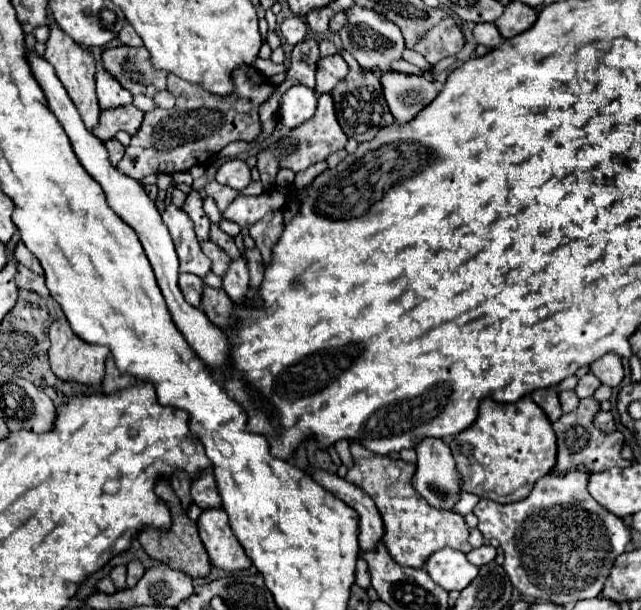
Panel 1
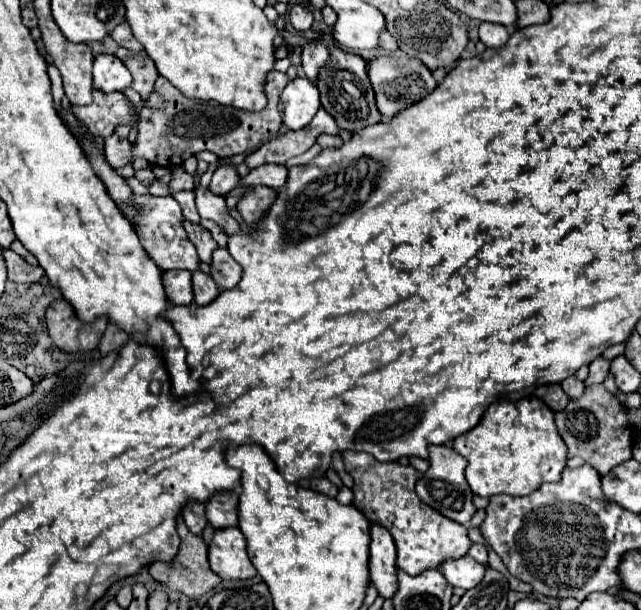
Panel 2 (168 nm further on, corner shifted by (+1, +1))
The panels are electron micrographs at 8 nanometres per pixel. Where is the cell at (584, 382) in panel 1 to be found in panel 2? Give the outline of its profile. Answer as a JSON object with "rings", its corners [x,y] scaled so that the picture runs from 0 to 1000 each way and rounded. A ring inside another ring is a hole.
{"rings":[[[928,587],[922,597],[919,597],[919,616],[913,620],[913,633],[922,633],[922,630],[938,630],[950,613],[950,590],[941,590],[941,587]]]}

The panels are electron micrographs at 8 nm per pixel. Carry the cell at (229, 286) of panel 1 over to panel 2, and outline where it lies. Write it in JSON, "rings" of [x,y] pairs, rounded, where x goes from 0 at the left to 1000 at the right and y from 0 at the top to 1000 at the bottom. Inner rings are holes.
{"rings":[[[339,407],[332,413],[332,430],[329,430],[329,456],[335,459],[335,466],[345,475],[360,475],[370,469],[370,462],[376,459],[376,446],[379,439],[373,436],[373,430],[367,430],[360,423],[360,416],[348,407]]]}

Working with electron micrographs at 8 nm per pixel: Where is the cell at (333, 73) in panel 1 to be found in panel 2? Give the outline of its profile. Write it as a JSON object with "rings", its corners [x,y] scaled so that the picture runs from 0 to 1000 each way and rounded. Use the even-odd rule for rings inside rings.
{"rings":[[[479,72],[479,75],[473,75],[470,95],[473,95],[473,118],[488,134],[498,125],[498,115],[504,108],[510,108],[513,82],[501,72]]]}

